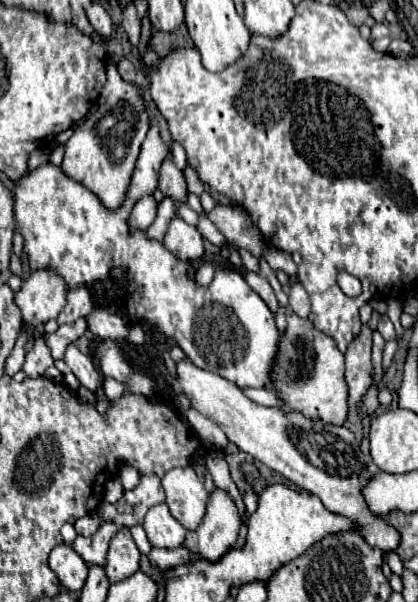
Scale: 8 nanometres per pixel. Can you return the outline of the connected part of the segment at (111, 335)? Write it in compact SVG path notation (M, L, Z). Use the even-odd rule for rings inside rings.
M100 307L96 313L88 315L88 329L98 339L126 339L128 337L128 323L116 313L116 309Z

